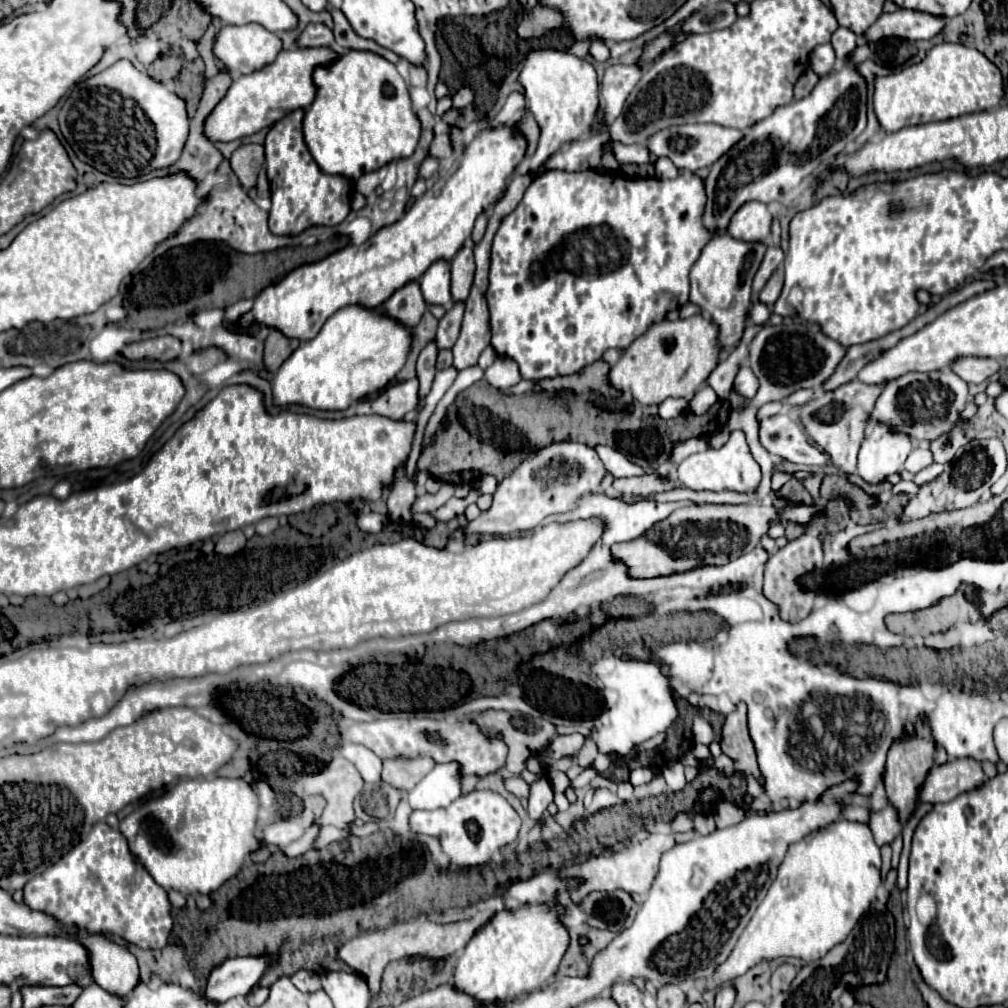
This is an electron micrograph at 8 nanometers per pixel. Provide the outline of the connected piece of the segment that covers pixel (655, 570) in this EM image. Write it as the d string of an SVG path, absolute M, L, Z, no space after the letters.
M648 534L636 542L612 546L612 554L616 554L618 560L624 560L636 578L652 578L676 572L672 570L668 548L654 538L648 538Z

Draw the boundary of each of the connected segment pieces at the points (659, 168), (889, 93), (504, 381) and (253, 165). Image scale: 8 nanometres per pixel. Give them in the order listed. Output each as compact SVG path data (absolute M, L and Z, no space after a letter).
M658 158L654 164L654 176L656 178L676 178L678 168L672 166L672 162L668 158Z
M944 42L928 50L926 58L918 64L888 76L874 76L872 104L882 130L896 132L904 126L918 126L982 112L1000 104L1002 96L1002 74L984 54L980 54L976 48Z
M498 356L496 362L484 372L484 378L496 388L512 388L522 380L522 374L512 358Z
M248 144L238 148L230 158L232 170L238 176L244 190L252 190L256 186L258 170L264 164L264 148L258 144Z

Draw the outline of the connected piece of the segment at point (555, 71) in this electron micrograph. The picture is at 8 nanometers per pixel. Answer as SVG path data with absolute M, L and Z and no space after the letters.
M530 50L522 62L518 84L524 88L528 108L540 124L540 142L532 158L524 162L522 172L536 172L544 160L562 144L578 140L590 132L598 110L598 80L590 62L564 50Z

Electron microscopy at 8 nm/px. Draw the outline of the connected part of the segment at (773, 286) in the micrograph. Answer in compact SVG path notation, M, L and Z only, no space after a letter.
M780 264L780 266L774 270L774 274L770 276L770 280L766 282L766 286L762 288L762 292L760 292L760 296L758 296L760 302L772 306L772 302L776 302L776 298L778 298L780 292L782 292L782 284L784 284L784 266Z

